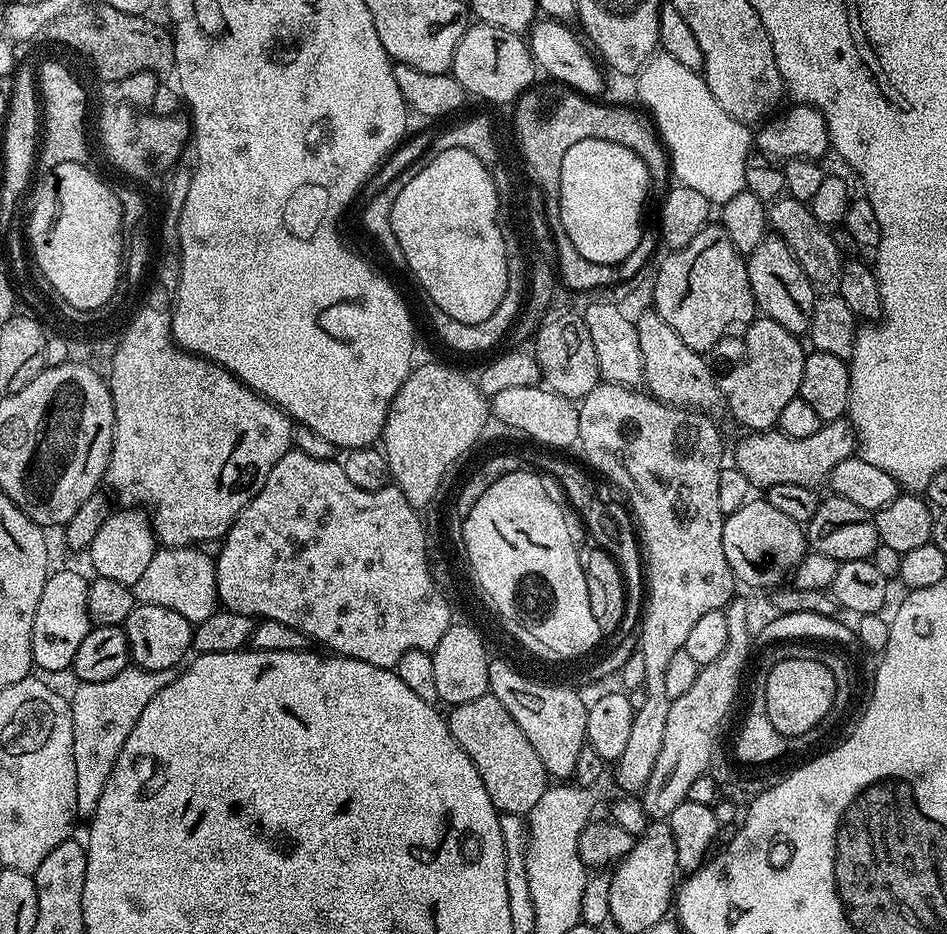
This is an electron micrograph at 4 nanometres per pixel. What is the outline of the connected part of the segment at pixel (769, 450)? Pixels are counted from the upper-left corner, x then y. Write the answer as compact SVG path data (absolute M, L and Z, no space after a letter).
M847 419L830 420L821 423L818 434L810 434L810 438L790 438L787 434L779 430L769 430L767 432L752 432L744 434L744 437L736 444L736 460L734 466L742 470L752 484L753 489L766 490L770 486L783 486L786 482L789 486L806 486L816 488L820 483L827 481L831 477L834 466L854 455L858 448L856 433Z

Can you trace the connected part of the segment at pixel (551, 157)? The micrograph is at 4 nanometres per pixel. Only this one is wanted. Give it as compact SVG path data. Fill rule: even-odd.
M537 83L515 100L514 109L516 108L516 113L512 116L512 124L516 127L516 140L520 143L520 152L524 155L529 170L532 171L531 179L536 184L544 180L543 186L539 187L541 192L548 188L548 193L543 197L544 208L552 208L552 217L547 220L549 225L560 222L560 219L556 216L556 204L560 201L562 158L566 154L566 150L570 150L570 146L574 146L574 142L582 142L582 138L597 136L603 140L618 142L618 146L626 146L630 150L634 150L638 154L638 158L642 158L642 162L646 162L649 173L667 173L669 171L670 157L668 150L660 138L660 132L656 129L656 124L647 111L641 110L639 107L636 107L637 109L623 108L620 104L599 104L601 102L599 99L583 96L582 93L575 92L572 88L566 88L563 84L544 83L548 84Z

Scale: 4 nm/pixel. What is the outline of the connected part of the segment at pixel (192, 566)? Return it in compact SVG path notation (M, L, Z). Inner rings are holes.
M157 547L154 558L146 565L142 578L134 586L139 603L150 606L166 606L166 610L174 610L182 614L192 625L206 622L210 614L218 611L216 595L216 561L203 552L203 547L186 548Z

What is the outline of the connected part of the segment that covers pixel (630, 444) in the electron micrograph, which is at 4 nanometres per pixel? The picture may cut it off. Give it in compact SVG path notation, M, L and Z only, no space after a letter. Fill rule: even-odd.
M596 384L594 390L579 401L578 407L578 448L588 459L587 467L593 473L601 472L614 487L624 492L632 488L632 512L640 527L638 540L646 561L646 603L638 629L638 651L646 665L643 686L646 703L634 714L626 750L614 764L617 786L625 788L628 791L625 793L636 794L650 778L650 770L654 770L654 762L658 762L662 738L666 734L666 714L670 714L672 705L666 694L666 665L684 648L690 630L698 621L706 614L727 608L737 595L738 581L730 570L730 562L726 562L726 550L722 550L725 516L722 506L718 506L718 474L726 464L724 440L715 422L708 417L711 415L665 404L647 391L621 384Z

